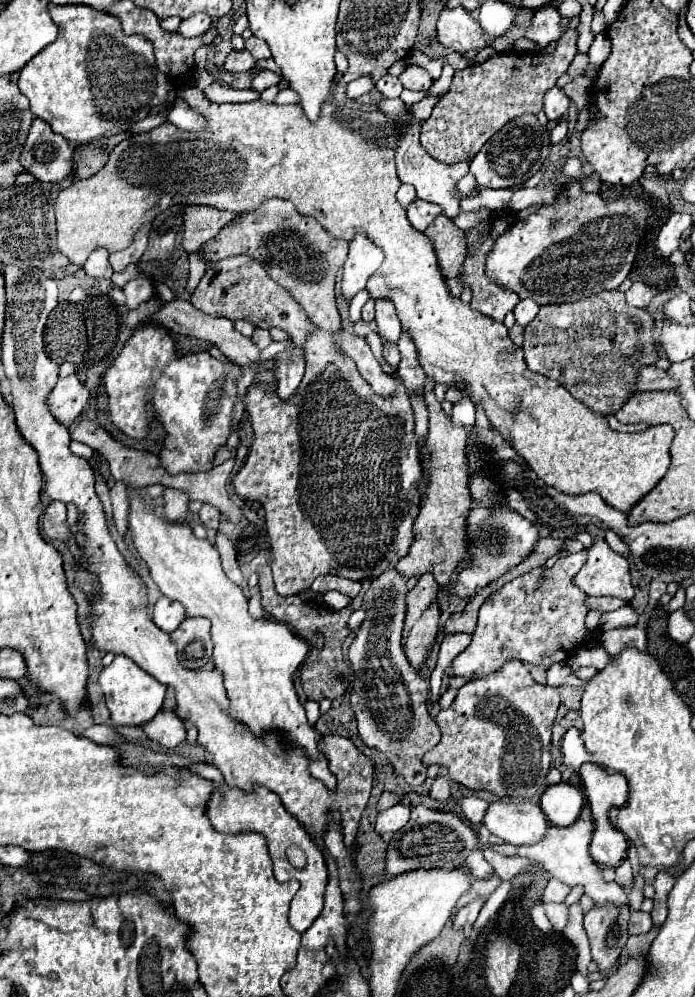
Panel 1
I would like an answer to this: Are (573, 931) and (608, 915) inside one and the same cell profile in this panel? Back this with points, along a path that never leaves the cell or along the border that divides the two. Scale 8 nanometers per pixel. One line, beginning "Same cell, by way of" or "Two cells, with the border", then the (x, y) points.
Two cells, with the border (585, 914), (583, 918), (583, 926), (586, 930), (587, 938), (590, 944), (591, 961)

